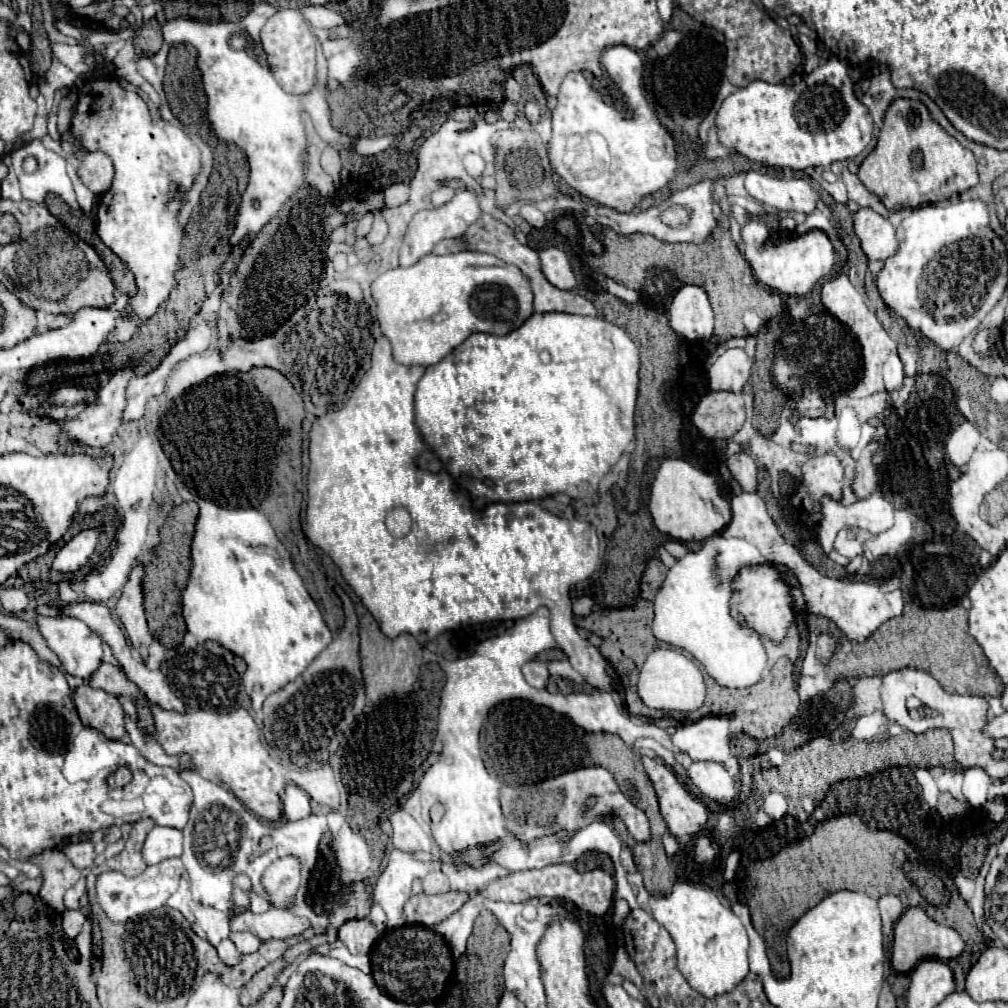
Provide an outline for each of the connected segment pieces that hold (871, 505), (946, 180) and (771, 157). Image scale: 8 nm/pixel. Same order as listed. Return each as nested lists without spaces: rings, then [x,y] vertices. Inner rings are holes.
[[[880,488],[856,504],[844,506],[830,496],[820,498],[822,518],[818,524],[818,542],[826,554],[832,552],[832,542],[840,528],[844,526],[860,526],[868,532],[884,532],[894,522],[894,506],[886,500]]]
[[[898,98],[888,106],[878,144],[862,160],[858,178],[888,210],[936,204],[962,194],[978,182],[974,154],[946,134],[920,100],[904,98]]]
[[[830,58],[798,86],[754,80],[730,94],[716,114],[716,134],[724,148],[752,162],[790,170],[804,170],[808,166],[828,168],[832,162],[858,156],[868,146],[872,116],[854,96],[846,64]]]

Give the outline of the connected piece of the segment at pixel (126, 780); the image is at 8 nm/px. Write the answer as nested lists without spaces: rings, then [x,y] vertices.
[[[118,768],[110,778],[108,778],[108,784],[114,788],[114,786],[126,786],[130,784],[132,780],[132,772],[128,768]]]

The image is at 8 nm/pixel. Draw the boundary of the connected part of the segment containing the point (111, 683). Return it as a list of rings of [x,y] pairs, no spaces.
[[[102,662],[96,672],[88,678],[88,684],[92,688],[102,688],[114,696],[118,694],[126,694],[136,702],[136,696],[144,696],[140,692],[140,688],[136,688],[136,684],[132,684],[130,680],[126,680],[124,672],[118,666],[112,666],[108,662]]]

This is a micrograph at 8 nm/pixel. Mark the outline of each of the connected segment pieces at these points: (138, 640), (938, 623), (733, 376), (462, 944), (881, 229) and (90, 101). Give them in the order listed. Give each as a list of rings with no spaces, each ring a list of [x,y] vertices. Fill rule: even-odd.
[[[138,564],[136,568],[132,568],[130,578],[122,590],[122,596],[116,604],[116,614],[132,642],[132,648],[146,658],[148,654],[148,646],[152,642],[152,636],[148,632],[148,624],[146,624],[146,612],[144,612],[144,596],[142,596],[142,574],[144,568],[142,564]]]
[[[906,602],[902,616],[884,622],[866,642],[856,644],[848,638],[840,638],[832,660],[826,664],[826,674],[832,680],[860,678],[860,676],[884,676],[900,668],[916,668],[932,674],[946,692],[972,694],[972,696],[1002,696],[1004,684],[988,668],[988,660],[972,636],[968,636],[968,612],[956,604],[952,608],[936,610],[922,608],[914,602]]]
[[[742,348],[726,350],[708,370],[710,390],[742,392],[750,378],[752,365],[753,359]]]
[[[478,896],[468,898],[458,912],[454,912],[450,918],[446,918],[434,926],[434,932],[438,932],[448,942],[454,960],[458,960],[466,950],[466,940],[472,932],[472,924],[476,920],[476,914],[480,912],[478,902],[480,902]]]
[[[860,208],[852,214],[854,232],[862,242],[862,250],[870,260],[886,260],[896,252],[898,240],[894,226],[872,208]]]
[[[90,80],[82,90],[80,98],[72,116],[72,134],[80,140],[80,144],[94,152],[102,150],[106,152],[116,168],[114,180],[110,190],[100,194],[98,200],[98,236],[102,242],[120,256],[128,268],[134,274],[136,280],[136,294],[130,298],[132,318],[148,320],[156,314],[160,304],[168,298],[172,286],[174,286],[174,274],[180,268],[180,248],[184,230],[178,226],[176,214],[180,210],[180,198],[174,198],[172,202],[166,200],[166,194],[170,190],[170,184],[178,184],[180,188],[188,190],[194,182],[194,176],[200,170],[200,150],[196,144],[184,134],[184,130],[164,122],[150,118],[148,106],[144,100],[130,90],[124,90],[118,80]]]

